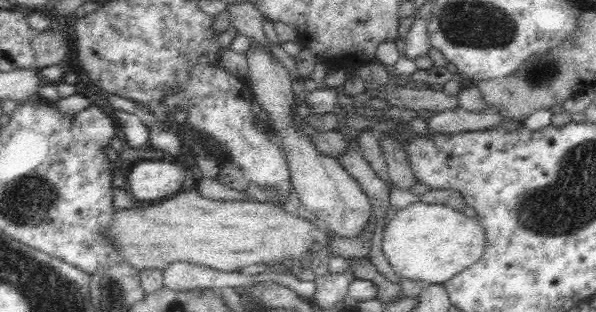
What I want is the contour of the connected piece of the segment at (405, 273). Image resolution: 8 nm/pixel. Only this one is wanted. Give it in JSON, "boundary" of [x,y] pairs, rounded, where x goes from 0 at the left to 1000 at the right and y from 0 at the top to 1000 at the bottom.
{"boundary":[[[701,641],[671,670],[643,737],[641,808],[664,878],[683,910],[711,901],[715,910],[743,910],[799,846],[810,817],[817,769],[812,728],[795,696],[785,696],[745,654],[718,654]]]}

